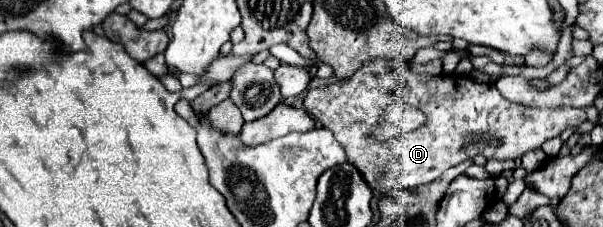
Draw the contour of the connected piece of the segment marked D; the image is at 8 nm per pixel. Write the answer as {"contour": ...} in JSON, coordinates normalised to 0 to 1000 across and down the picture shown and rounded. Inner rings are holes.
{"contour":[[[638,256],[609,264],[605,291],[599,291],[575,361],[516,388],[502,441],[502,467],[516,520],[529,529],[542,573],[552,581],[559,626],[569,634],[569,652],[575,661],[575,705],[605,775],[609,811],[619,837],[625,837],[622,819],[632,819],[632,811],[638,828],[647,824],[658,841],[711,811],[721,784],[728,784],[738,749],[745,749],[748,731],[758,731],[761,714],[771,714],[771,705],[784,696],[788,678],[804,678],[804,696],[821,696],[821,705],[854,705],[854,696],[864,696],[877,661],[897,652],[900,626],[907,626],[920,599],[930,599],[934,573],[940,573],[947,555],[960,555],[973,529],[970,485],[964,485],[964,476],[944,476],[944,467],[881,476],[881,467],[867,467],[867,458],[844,449],[841,432],[834,432],[821,379],[791,370],[778,335],[692,326],[692,317],[675,308],[668,282],[662,282],[662,273],[648,282],[648,264],[638,264]],[[645,441],[668,441],[675,458],[668,458],[668,449],[645,458]],[[619,546],[625,546],[625,555],[615,581],[615,608],[632,617],[632,626],[645,617],[645,634],[625,634],[625,626],[609,608],[612,564],[619,564]],[[655,599],[668,599],[668,608],[648,617]]]}

